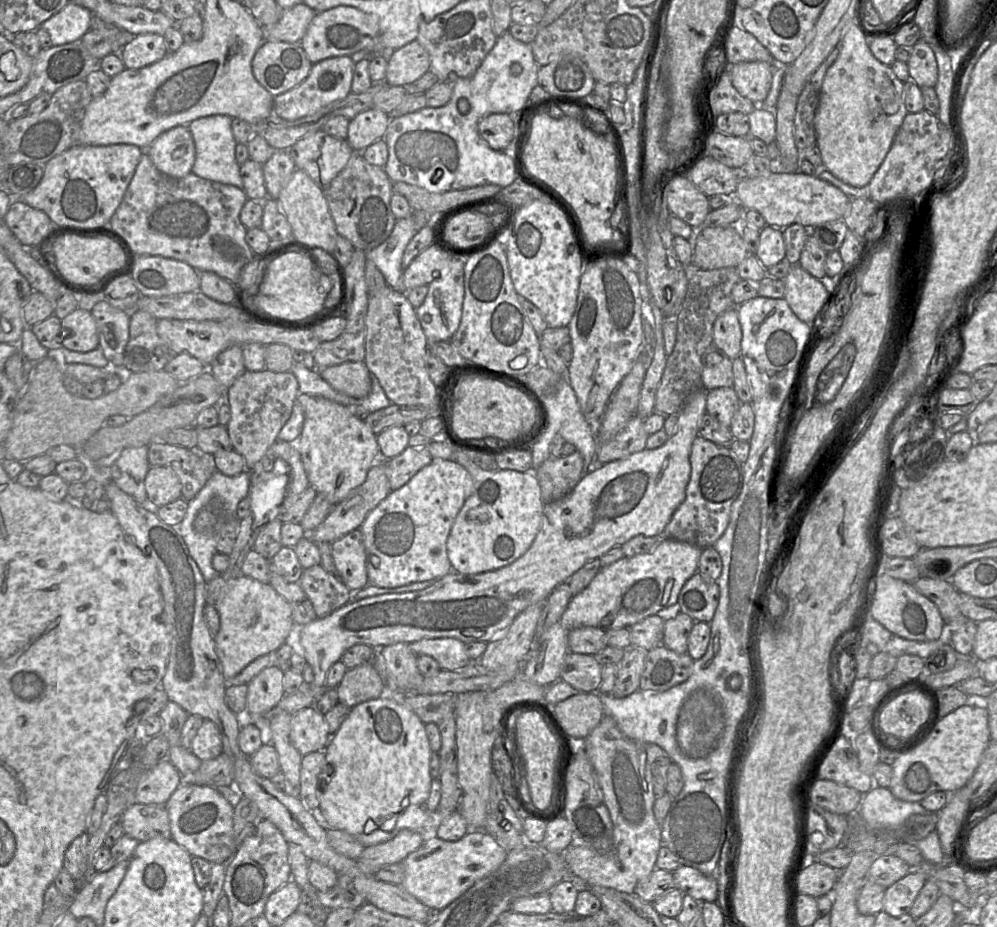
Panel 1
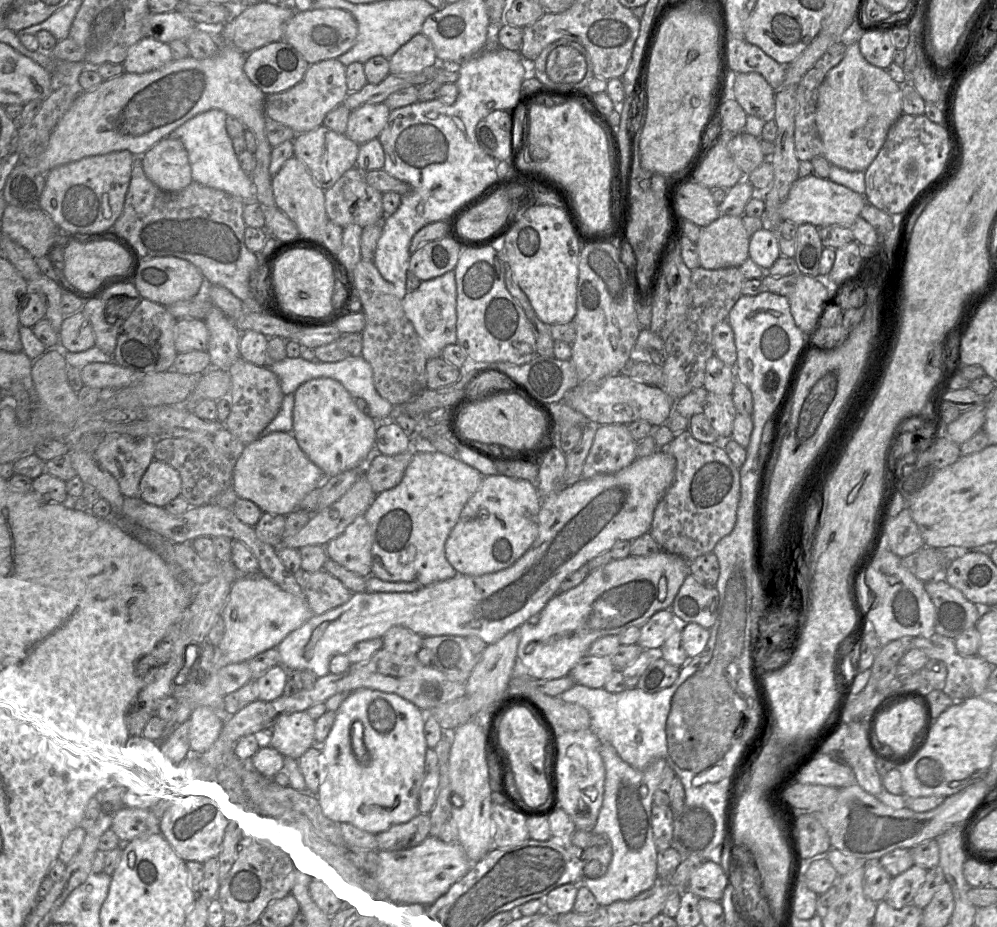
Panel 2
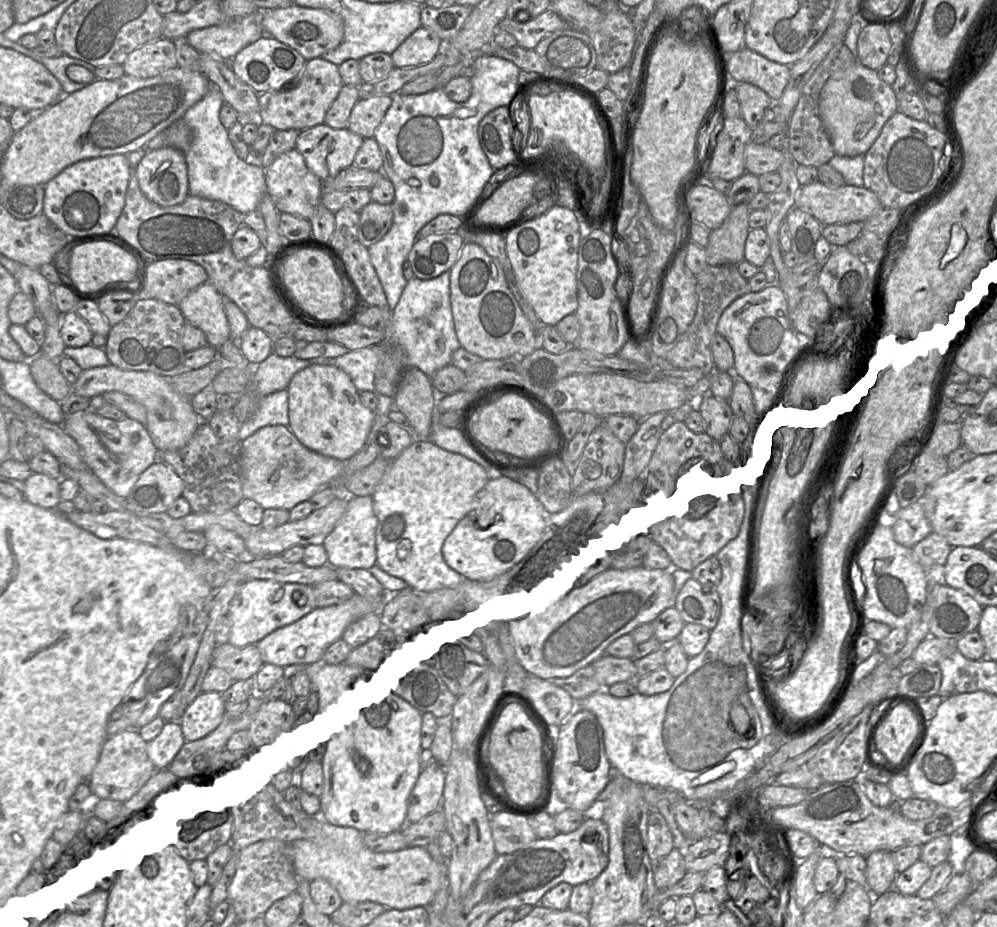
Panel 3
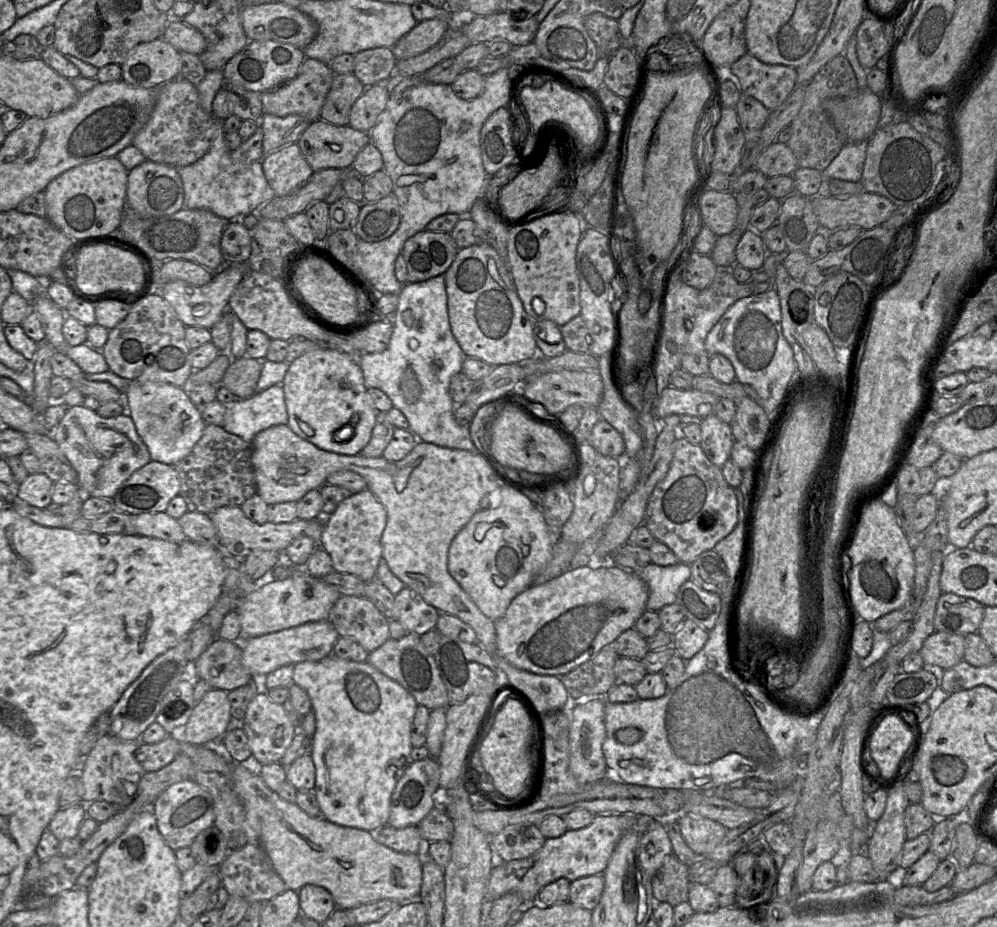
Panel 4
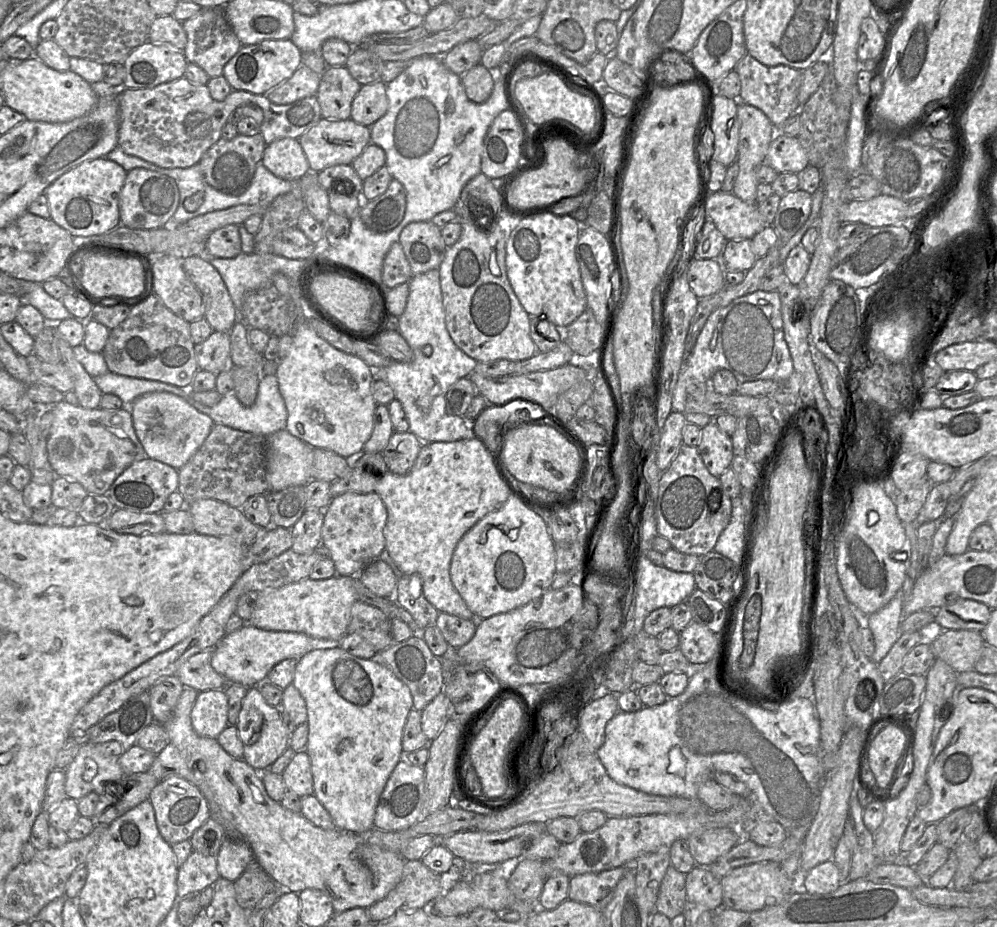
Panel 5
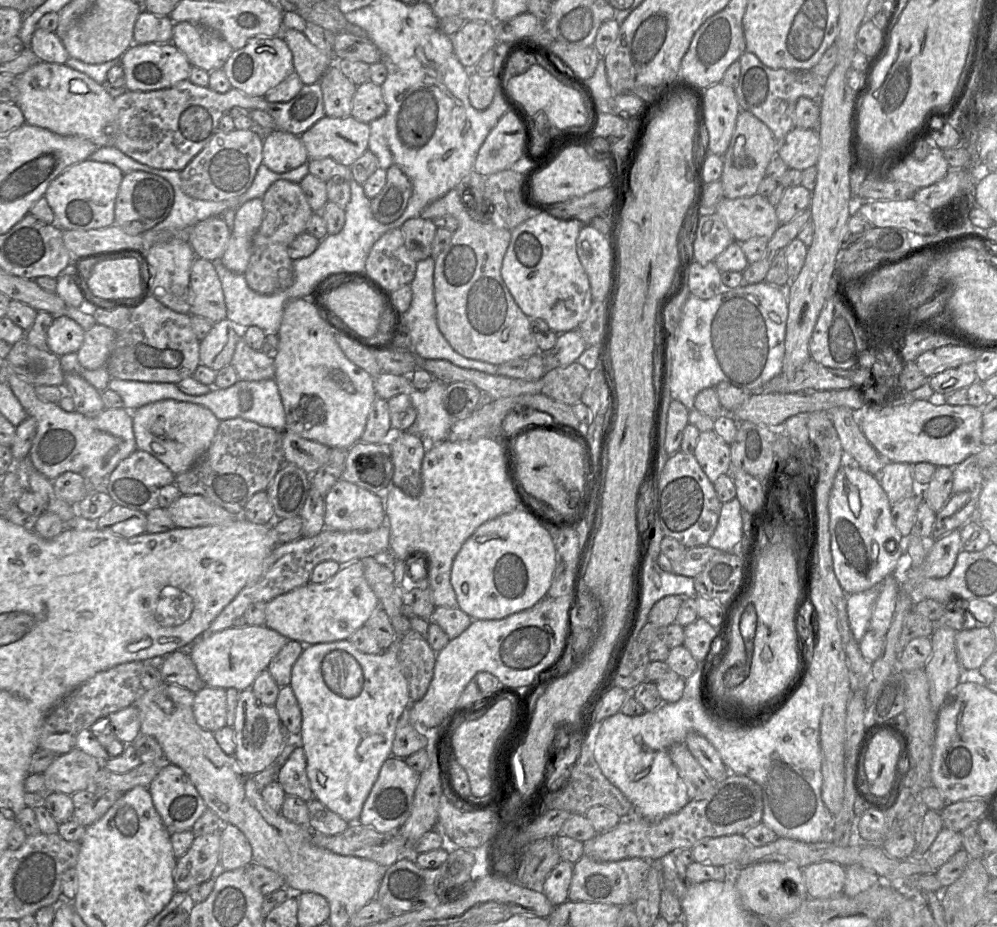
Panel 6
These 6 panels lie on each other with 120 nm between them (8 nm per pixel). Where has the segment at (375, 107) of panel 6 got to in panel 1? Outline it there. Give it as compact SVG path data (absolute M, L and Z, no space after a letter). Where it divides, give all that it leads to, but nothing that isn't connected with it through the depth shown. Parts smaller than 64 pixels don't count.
M370 108L350 120L347 141L356 153L361 153L377 140L383 139L392 116Z

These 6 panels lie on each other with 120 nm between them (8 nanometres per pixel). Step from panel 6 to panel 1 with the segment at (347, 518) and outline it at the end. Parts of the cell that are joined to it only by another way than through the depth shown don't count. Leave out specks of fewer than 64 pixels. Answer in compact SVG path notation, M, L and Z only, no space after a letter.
M359 528L332 542L331 555L336 575L352 593L369 584L364 540Z

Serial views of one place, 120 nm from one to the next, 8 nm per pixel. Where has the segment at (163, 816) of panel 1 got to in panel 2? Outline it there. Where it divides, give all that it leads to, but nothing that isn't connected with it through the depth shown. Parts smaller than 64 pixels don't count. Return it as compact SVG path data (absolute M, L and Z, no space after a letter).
M122 805L113 815L111 827L118 832L120 839L129 839L150 828L157 828L158 818L149 808Z

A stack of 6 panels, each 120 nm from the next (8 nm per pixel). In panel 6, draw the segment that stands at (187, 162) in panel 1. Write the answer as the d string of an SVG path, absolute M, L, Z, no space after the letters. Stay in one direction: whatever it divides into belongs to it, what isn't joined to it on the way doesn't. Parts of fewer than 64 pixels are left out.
M144 171L125 173L116 197L114 224L127 234L140 234L163 221L168 216L173 201L173 187L165 178Z

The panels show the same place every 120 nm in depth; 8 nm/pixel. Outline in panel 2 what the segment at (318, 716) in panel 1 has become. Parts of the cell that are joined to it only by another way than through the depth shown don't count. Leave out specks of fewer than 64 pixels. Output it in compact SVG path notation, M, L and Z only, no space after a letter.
M304 712L280 716L266 735L265 744L278 751L286 760L299 760L315 744L315 721Z

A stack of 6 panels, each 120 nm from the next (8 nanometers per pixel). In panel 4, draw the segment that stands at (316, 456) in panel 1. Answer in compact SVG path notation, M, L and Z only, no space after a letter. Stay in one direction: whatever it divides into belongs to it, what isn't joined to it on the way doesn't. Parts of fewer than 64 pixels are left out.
M333 347L309 351L290 363L282 382L288 426L322 450L357 455L370 441L376 423L375 408L355 357Z

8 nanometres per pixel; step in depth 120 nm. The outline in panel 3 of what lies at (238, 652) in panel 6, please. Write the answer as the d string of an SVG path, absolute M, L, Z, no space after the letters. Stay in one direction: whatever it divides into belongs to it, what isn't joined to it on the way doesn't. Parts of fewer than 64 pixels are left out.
M354 595L341 605L315 608L299 621L280 628L260 640L256 647L259 650L264 664L273 664L282 668L293 665L310 665L323 659L327 648L342 639L346 628L354 621L369 613L377 613L384 604L375 604L372 601Z

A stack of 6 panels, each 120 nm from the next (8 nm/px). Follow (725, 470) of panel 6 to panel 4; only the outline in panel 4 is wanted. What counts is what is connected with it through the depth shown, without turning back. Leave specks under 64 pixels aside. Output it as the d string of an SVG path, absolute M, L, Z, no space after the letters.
M716 415L702 419L700 447L707 458L721 468L730 459L734 438L731 426L719 420Z

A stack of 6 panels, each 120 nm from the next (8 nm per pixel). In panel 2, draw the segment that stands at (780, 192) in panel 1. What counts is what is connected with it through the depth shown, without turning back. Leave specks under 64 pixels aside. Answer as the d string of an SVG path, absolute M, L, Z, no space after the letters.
M811 175L794 182L786 201L780 207L780 216L782 220L797 225L809 223L817 228L830 225L850 227L866 203L863 195L829 179Z

